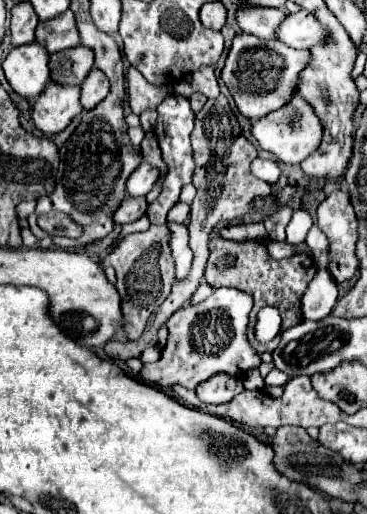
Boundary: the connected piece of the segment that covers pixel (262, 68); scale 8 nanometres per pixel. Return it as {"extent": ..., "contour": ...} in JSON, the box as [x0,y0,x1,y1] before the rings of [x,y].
{"extent":[220,34,308,120],"contour":[[[236,34],[220,78],[228,86],[240,114],[256,120],[266,116],[274,108],[282,108],[282,104],[290,100],[298,72],[306,66],[306,60],[308,50],[294,50],[278,40],[262,40],[250,34]]]}

